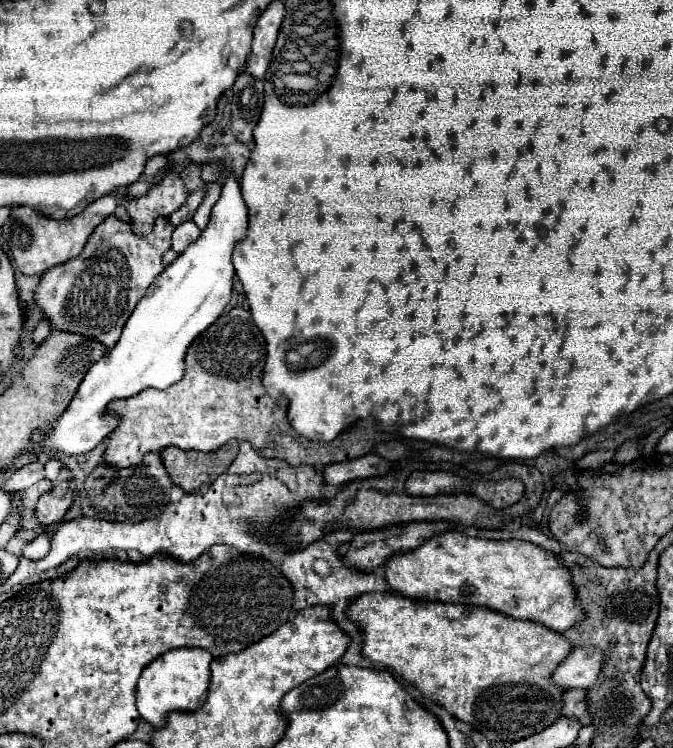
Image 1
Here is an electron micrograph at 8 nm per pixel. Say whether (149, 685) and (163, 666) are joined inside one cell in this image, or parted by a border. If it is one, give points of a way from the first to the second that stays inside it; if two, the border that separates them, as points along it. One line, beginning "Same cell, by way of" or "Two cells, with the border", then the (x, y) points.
Same cell, by way of (152, 686)

